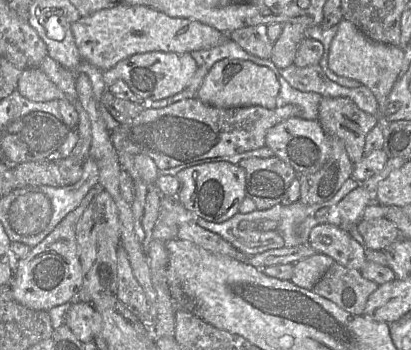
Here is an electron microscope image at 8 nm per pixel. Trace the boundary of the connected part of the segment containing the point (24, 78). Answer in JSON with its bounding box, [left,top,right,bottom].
[17,67,66,102]

